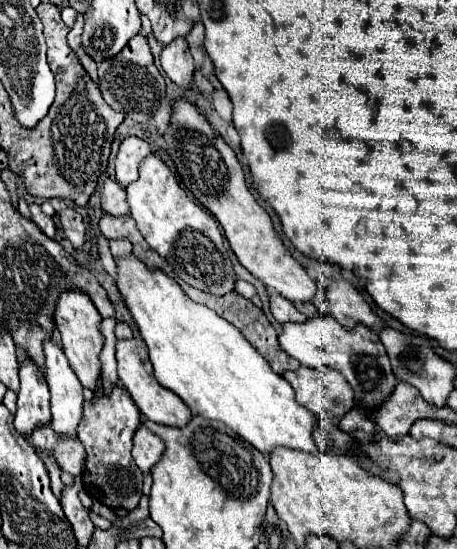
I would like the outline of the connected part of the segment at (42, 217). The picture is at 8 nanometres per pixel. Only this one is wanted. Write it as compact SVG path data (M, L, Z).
M30 204L30 212L32 212L32 220L40 226L40 230L48 238L54 238L56 236L56 224L54 224L54 220L50 216L46 216L38 204Z

